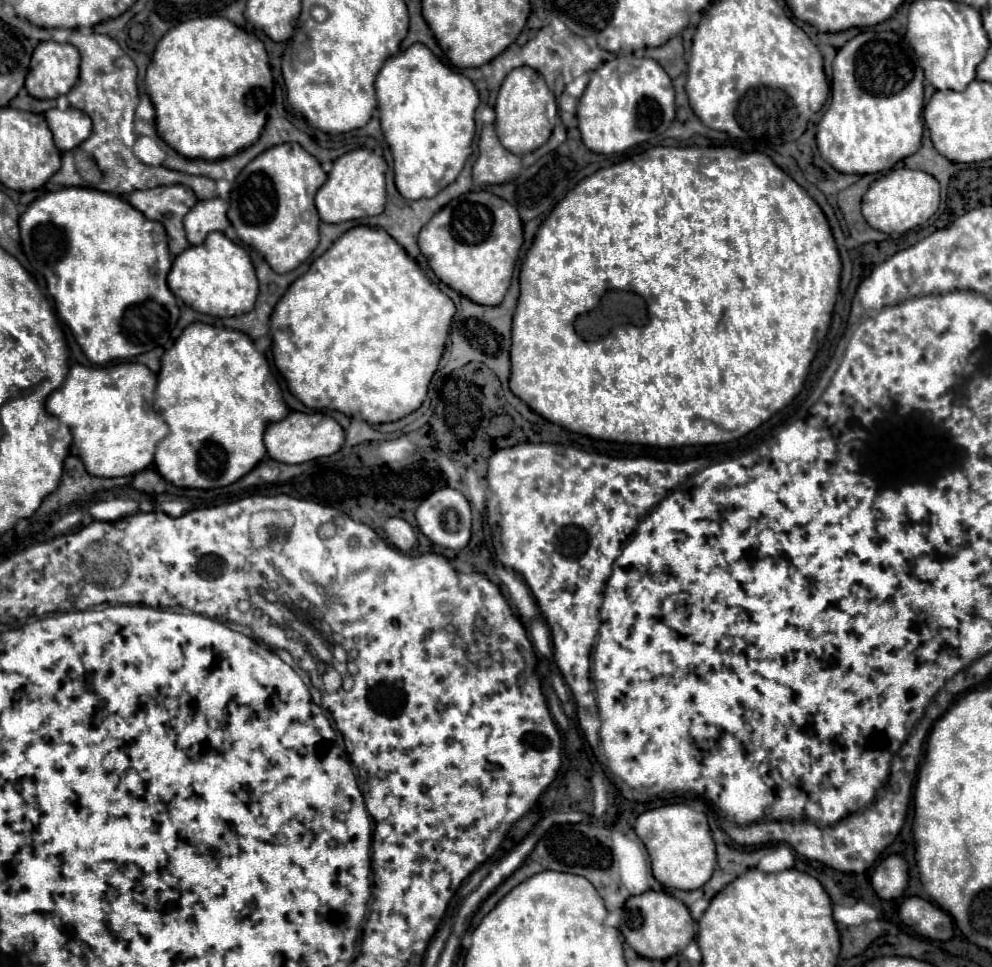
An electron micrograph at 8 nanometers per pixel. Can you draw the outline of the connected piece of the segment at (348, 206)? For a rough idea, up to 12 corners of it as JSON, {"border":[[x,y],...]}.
{"border":[[355,149],[315,195],[321,221],[385,209],[385,159]]}

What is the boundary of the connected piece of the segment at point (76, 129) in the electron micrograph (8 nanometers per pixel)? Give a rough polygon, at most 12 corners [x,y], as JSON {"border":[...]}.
{"border":[[73,107],[45,113],[59,151],[71,151],[91,135],[91,119]]}

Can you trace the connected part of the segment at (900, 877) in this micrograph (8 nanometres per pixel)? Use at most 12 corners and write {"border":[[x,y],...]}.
{"border":[[889,855],[875,867],[871,885],[881,899],[907,887],[907,863]]}

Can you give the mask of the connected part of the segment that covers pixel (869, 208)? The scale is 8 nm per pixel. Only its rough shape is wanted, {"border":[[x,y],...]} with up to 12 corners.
{"border":[[891,169],[863,197],[883,233],[923,225],[939,207],[925,171]]}

